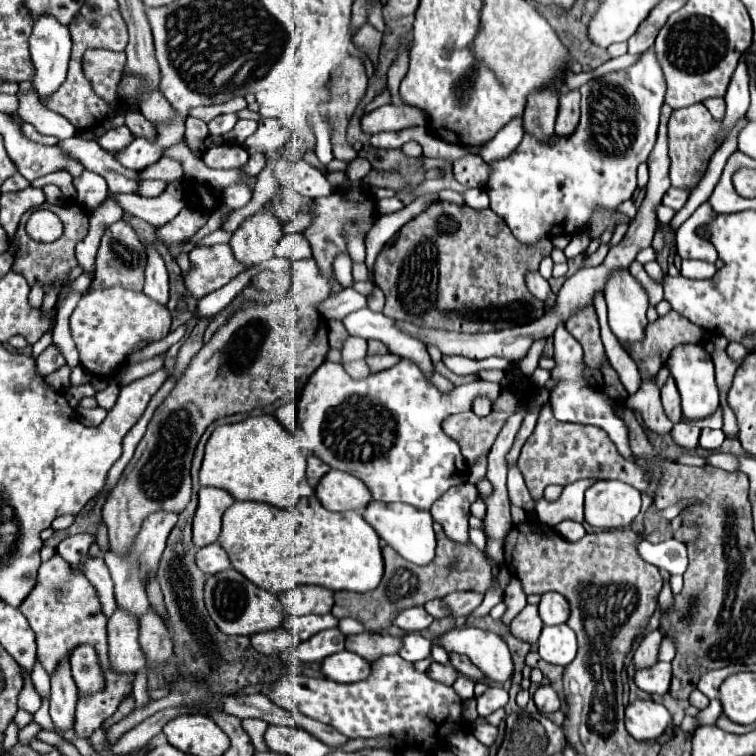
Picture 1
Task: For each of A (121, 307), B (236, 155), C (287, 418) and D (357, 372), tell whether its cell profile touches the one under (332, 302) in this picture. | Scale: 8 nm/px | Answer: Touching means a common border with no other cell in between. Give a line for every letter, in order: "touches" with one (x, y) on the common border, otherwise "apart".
A: apart
B: apart
C: apart
D: apart

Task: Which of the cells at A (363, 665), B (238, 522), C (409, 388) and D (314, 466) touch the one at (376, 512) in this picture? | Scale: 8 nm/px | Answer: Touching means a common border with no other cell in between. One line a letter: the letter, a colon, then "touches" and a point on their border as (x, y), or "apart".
A: apart
B: touches (370, 525)
C: touches (407, 503)
D: apart

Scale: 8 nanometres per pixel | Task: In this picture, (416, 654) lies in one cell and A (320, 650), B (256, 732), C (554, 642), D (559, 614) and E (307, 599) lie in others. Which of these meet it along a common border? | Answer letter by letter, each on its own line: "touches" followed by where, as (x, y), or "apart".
A: apart
B: apart
C: apart
D: apart
E: apart

